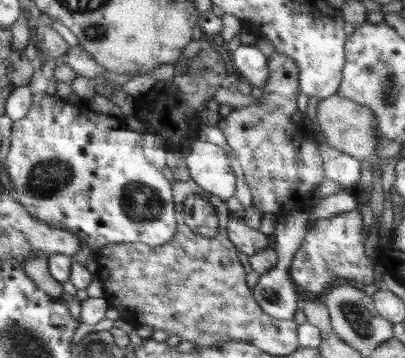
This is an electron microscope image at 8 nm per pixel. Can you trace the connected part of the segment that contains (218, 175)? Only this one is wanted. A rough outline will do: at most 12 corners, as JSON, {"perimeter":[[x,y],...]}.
{"perimeter":[[197,140],[184,155],[190,179],[225,201],[236,175],[222,147]]}

